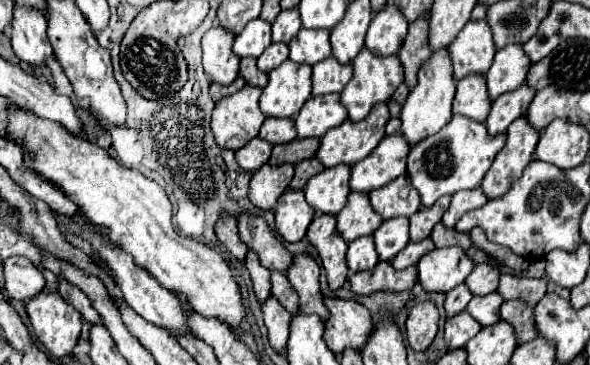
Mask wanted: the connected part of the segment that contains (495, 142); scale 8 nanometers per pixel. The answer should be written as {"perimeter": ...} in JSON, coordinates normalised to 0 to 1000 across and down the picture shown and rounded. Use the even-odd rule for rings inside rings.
{"perimeter":[[[766,318],[766,329],[753,351],[746,351],[746,362],[719,378],[712,395],[705,395],[705,405],[695,411],[692,482],[698,510],[712,526],[715,559],[732,564],[746,537],[776,526],[749,515],[807,515],[827,471],[837,427],[854,405],[854,389],[858,367],[831,373],[817,334],[793,329],[790,318]]]}

